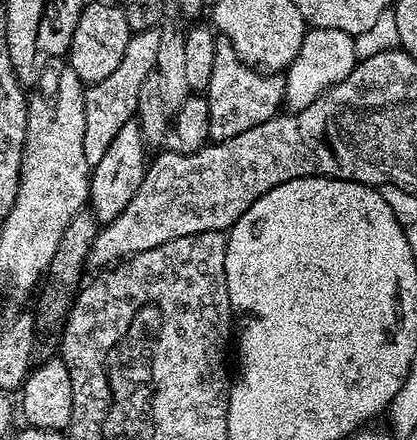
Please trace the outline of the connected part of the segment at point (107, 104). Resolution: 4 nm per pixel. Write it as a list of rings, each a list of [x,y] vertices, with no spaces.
[[[157,27],[144,29],[131,34],[128,49],[124,49],[124,58],[115,71],[108,73],[104,81],[92,83],[86,87],[84,101],[84,157],[90,164],[104,157],[104,149],[112,145],[112,137],[120,133],[121,127],[135,118],[140,97],[140,85],[156,71],[156,49],[160,49],[160,30]]]

